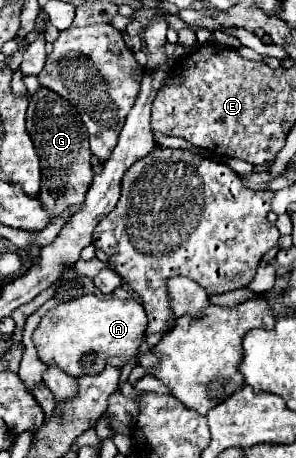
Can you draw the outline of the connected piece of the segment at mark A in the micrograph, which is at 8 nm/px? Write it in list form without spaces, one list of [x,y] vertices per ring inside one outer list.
[[[85,294],[67,302],[61,302],[53,306],[39,322],[37,330],[33,332],[33,342],[39,354],[39,360],[43,364],[55,364],[63,372],[71,374],[73,378],[79,378],[83,374],[99,374],[107,364],[123,366],[131,358],[137,358],[137,346],[141,344],[147,328],[147,316],[143,306],[137,300],[99,300],[95,294]]]

